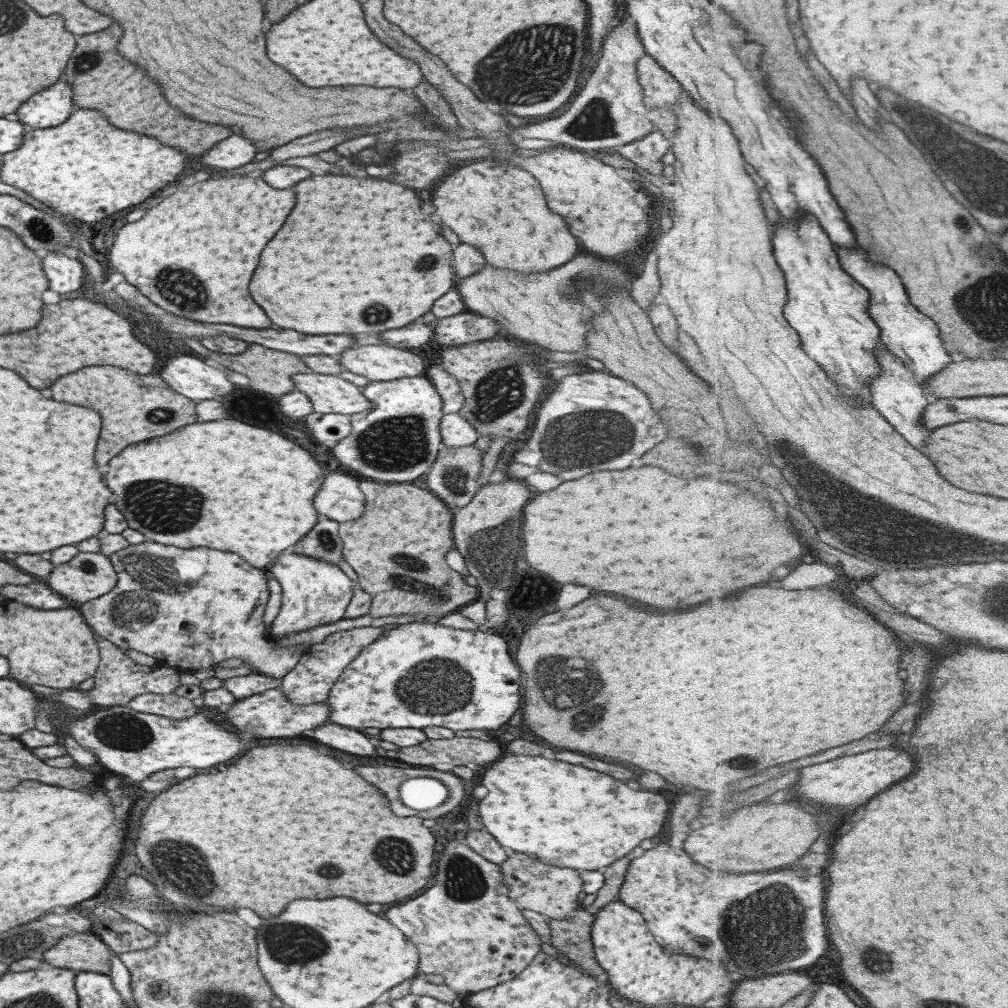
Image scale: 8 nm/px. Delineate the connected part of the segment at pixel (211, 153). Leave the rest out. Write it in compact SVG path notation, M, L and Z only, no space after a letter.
M229 136L225 140L217 142L213 146L213 150L209 148L207 152L204 152L200 161L216 170L231 170L231 168L239 168L239 166L251 162L253 154L255 154L255 148L251 146L251 142L247 138Z

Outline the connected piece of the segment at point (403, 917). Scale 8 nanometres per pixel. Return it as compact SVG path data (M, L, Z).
M450 840L444 844L441 855L436 862L436 868L435 883L427 892L423 892L419 898L413 898L413 900L409 900L409 902L405 902L405 904L399 904L399 906L393 906L393 908L387 910L387 920L389 920L393 926L397 926L397 928L413 942L413 945L415 945L418 959L417 973L421 975L439 974L439 976L444 978L444 984L460 996L473 994L511 980L541 952L539 948L541 942L537 933L529 926L525 917L521 915L520 909L508 897L508 888L503 884L500 866L485 860L466 844L460 844L455 840Z

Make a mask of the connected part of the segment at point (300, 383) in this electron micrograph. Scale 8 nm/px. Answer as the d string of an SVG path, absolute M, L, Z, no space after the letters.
M307 372L290 378L295 391L305 395L319 414L352 415L371 408L359 387L336 375Z

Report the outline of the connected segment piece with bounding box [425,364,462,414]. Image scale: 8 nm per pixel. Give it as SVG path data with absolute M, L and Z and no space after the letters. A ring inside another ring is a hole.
M440 364L429 365L425 368L426 378L434 386L435 392L441 397L443 414L458 412L462 405L462 396L457 381L447 374Z

